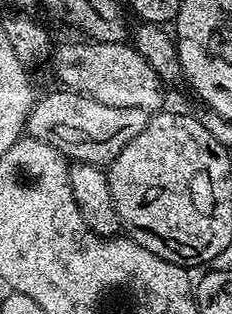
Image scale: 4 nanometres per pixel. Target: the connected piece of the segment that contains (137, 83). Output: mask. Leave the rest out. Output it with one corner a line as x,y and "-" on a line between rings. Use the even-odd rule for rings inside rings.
83,42
87,44
63,44
54,49
55,76
60,80
64,89
80,92
82,96
93,98
105,106
121,106
136,108
148,114
154,114
164,107
163,91
165,85
158,74
149,66
149,62
130,43
100,44
98,42

